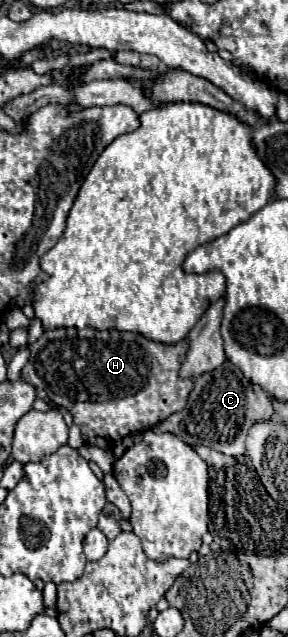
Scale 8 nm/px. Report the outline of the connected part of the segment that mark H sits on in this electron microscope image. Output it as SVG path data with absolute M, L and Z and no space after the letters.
M94 328L44 330L30 346L22 380L44 388L54 404L68 408L86 444L112 448L124 436L150 430L186 406L192 380L178 374L186 352L188 338L176 344L162 344L138 332Z

